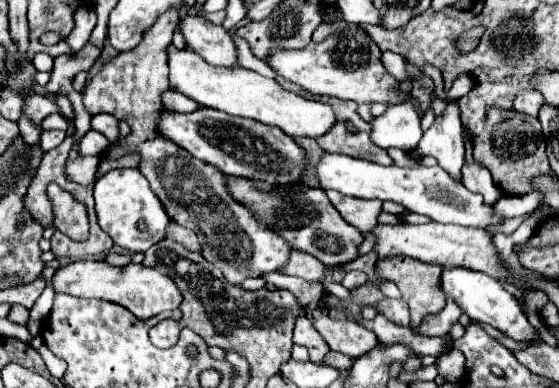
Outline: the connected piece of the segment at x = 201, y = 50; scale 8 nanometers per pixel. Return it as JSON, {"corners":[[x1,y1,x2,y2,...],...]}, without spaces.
{"corners":[[187,16,179,22,179,28,187,40,187,46,213,66,239,66,237,46,231,34,217,24,211,24,199,16]]}

